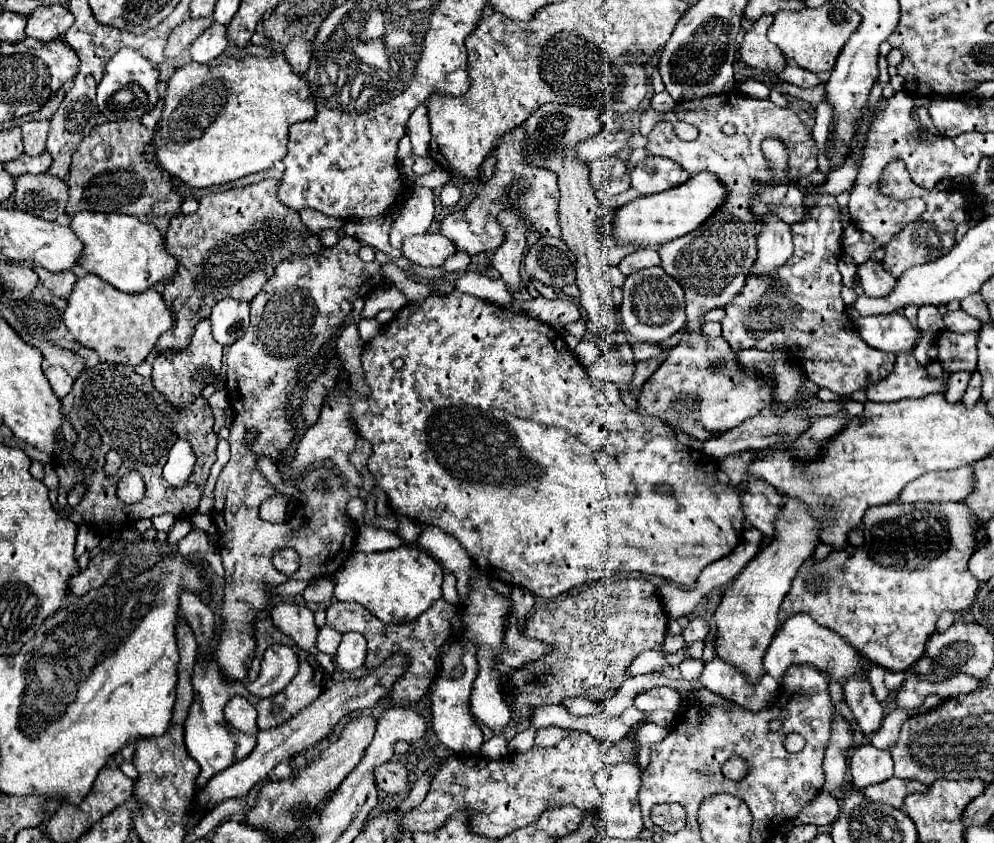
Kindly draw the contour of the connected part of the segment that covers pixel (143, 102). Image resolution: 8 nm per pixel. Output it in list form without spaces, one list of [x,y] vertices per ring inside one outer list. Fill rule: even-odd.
[[[120,48],[108,62],[106,72],[98,84],[98,108],[106,120],[134,120],[142,118],[158,102],[158,70],[138,50]]]

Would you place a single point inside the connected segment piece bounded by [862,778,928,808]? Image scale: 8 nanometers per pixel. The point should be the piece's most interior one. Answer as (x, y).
(893, 791)

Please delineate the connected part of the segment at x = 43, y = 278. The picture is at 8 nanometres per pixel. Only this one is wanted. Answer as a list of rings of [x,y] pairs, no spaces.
[[[36,266],[34,272],[38,274],[40,282],[42,282],[50,292],[54,292],[54,296],[58,296],[58,298],[68,298],[70,292],[72,292],[72,288],[74,288],[74,284],[76,284],[76,280],[78,280],[78,276],[76,276],[74,272],[52,274],[52,272],[48,272],[48,270],[42,268],[42,266]]]

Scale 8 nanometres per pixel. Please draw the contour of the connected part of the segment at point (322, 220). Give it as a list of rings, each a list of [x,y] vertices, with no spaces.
[[[302,210],[300,212],[300,216],[302,216],[302,220],[304,220],[304,224],[314,232],[314,234],[320,234],[322,230],[328,230],[328,228],[342,228],[344,226],[344,220],[334,220],[334,218],[330,218],[330,216],[324,216],[324,214],[320,214],[320,212],[314,212],[314,210]]]

